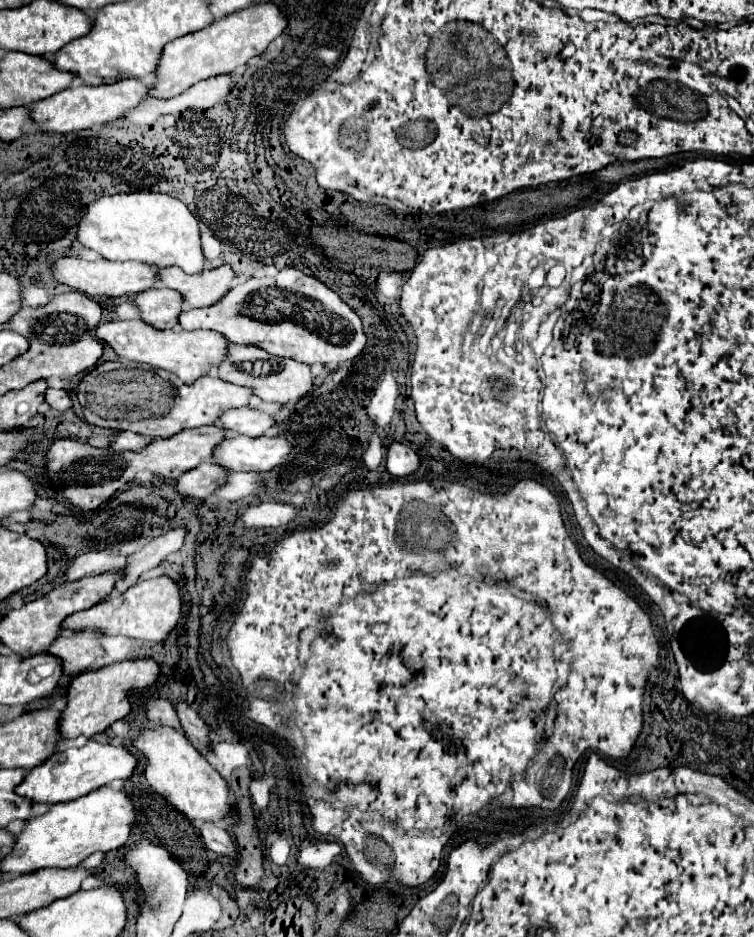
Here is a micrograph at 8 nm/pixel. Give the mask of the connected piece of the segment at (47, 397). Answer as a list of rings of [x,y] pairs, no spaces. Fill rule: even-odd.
[[[48,389],[46,393],[44,393],[44,401],[52,407],[52,409],[56,409],[56,411],[66,411],[66,409],[70,409],[70,397],[68,397],[68,391],[64,391],[64,389]]]

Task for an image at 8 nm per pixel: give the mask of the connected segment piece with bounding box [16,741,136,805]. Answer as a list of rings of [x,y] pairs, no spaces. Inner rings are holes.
[[[88,741],[80,749],[66,749],[58,755],[48,757],[42,765],[30,769],[22,781],[22,785],[16,787],[16,793],[20,797],[30,799],[32,803],[66,803],[74,801],[94,789],[104,787],[106,783],[112,783],[114,779],[126,779],[132,775],[132,769],[136,767],[136,759],[124,749],[110,743],[96,743]],[[58,761],[64,761],[62,765],[56,765]]]

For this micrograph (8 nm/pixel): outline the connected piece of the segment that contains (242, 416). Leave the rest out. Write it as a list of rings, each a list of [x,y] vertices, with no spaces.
[[[240,407],[240,409],[230,409],[228,413],[222,413],[214,425],[246,437],[260,437],[274,425],[274,419],[268,413]]]

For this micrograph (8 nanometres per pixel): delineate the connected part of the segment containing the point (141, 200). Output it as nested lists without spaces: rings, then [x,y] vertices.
[[[120,193],[92,201],[76,227],[76,239],[108,261],[140,261],[156,267],[176,265],[184,273],[204,269],[196,215],[180,199],[164,193]]]

